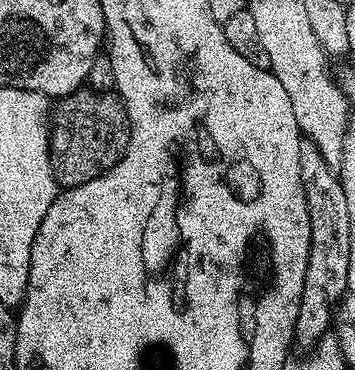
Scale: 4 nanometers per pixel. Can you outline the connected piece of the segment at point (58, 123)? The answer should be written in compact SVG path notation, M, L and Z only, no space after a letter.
M79 90L61 97L50 125L50 165L59 185L63 189L75 188L112 170L126 152L130 126L126 107L117 95Z

